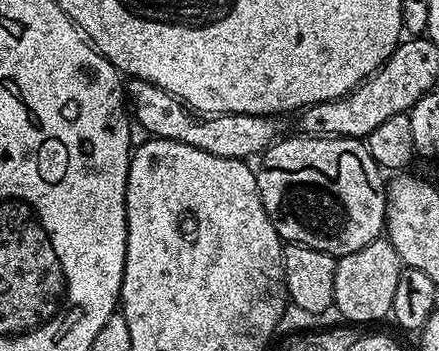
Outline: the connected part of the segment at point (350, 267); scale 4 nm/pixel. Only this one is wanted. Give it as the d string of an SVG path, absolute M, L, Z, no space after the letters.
M388 239L372 241L367 243L367 247L351 255L338 257L335 267L335 295L333 296L336 312L341 312L349 323L377 321L380 317L388 318L393 312L395 287L399 284L402 268L399 255Z

